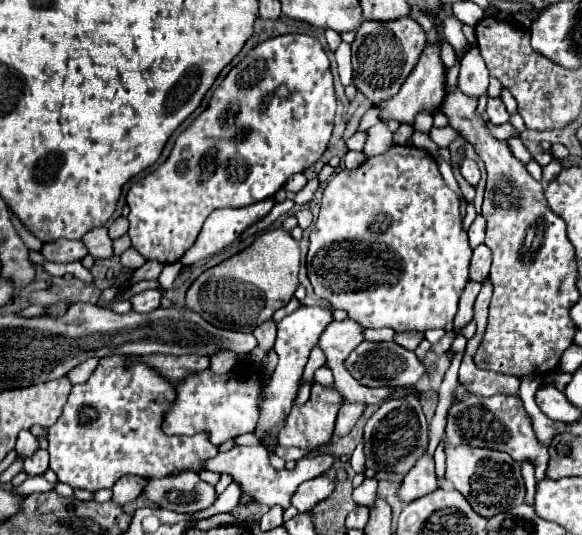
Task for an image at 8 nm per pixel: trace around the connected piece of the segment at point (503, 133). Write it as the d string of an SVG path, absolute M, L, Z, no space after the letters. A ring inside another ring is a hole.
M485 121L485 127L487 127L487 131L489 131L495 139L499 139L499 141L509 139L511 135L519 135L519 133L511 127L511 123L505 123L505 125L501 125L501 127L493 127L489 121Z

